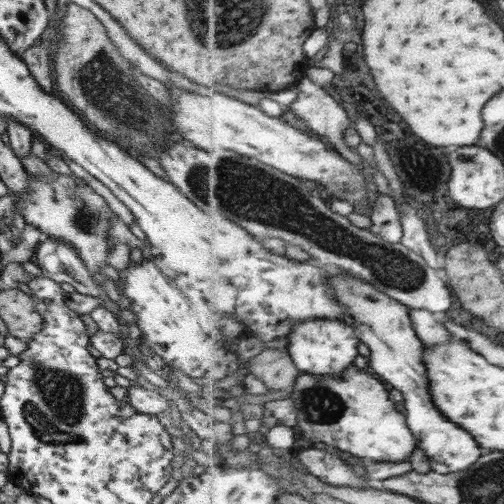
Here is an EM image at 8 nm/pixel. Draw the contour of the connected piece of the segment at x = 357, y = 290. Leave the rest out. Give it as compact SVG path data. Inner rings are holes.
M340 274L332 276L330 281L340 303L346 304L344 307L348 309L348 313L356 317L356 328L362 334L362 341L371 349L371 370L405 394L409 425L419 438L419 446L430 458L432 470L448 474L474 466L476 460L482 458L484 450L474 435L446 418L444 411L436 405L432 395L430 371L424 363L427 345L416 334L411 310L408 310L406 304L392 298L392 295L386 294L362 277Z

